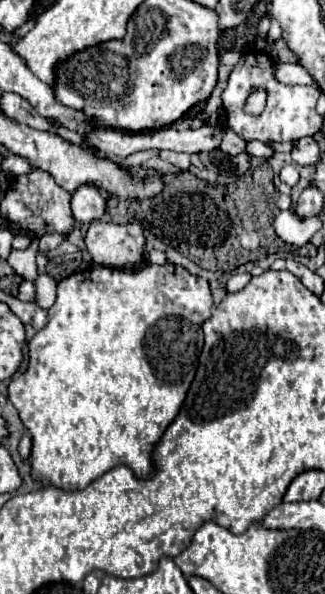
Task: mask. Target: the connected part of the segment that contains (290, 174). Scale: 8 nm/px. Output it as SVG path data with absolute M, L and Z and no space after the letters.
M284 165L282 171L280 171L280 179L282 179L284 183L288 183L288 185L296 185L298 179L300 179L298 169L296 169L294 165Z

